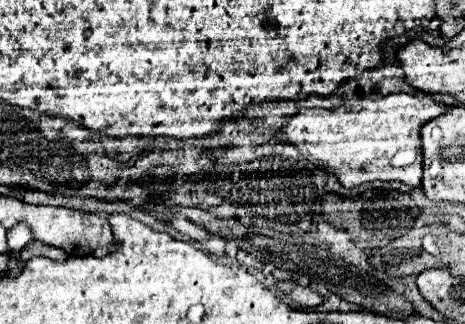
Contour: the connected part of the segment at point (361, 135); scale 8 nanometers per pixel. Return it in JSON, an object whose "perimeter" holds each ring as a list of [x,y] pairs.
{"perimeter":[[[389,94],[381,100],[347,100],[339,108],[325,110],[325,108],[301,108],[297,114],[285,118],[285,126],[277,130],[277,138],[285,144],[291,144],[297,152],[305,156],[311,164],[323,168],[325,172],[331,172],[339,178],[339,182],[345,188],[355,188],[363,182],[371,180],[397,180],[411,188],[421,184],[421,140],[419,140],[419,128],[445,112],[445,106],[441,102],[431,100],[431,96],[423,94]]]}

